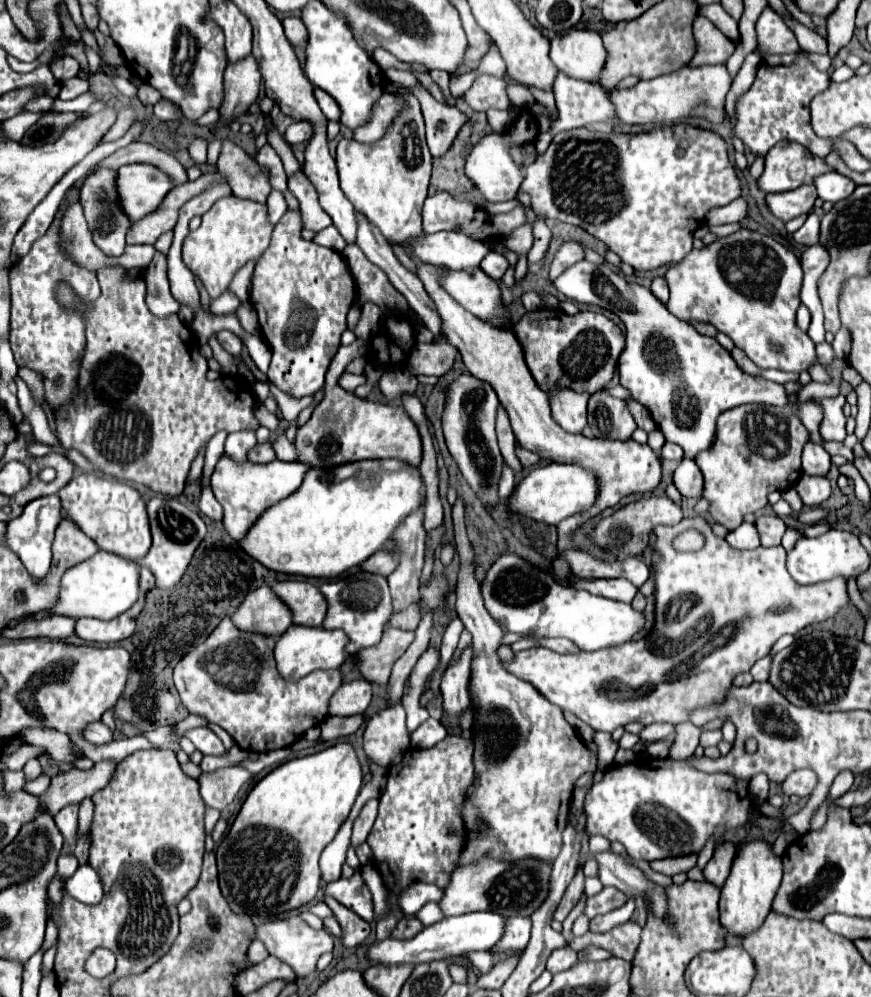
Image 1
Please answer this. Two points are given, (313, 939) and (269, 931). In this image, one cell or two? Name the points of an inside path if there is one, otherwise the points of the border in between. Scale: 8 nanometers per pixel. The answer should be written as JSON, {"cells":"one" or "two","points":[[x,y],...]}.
{"cells":"one","points":[[291,941]]}

